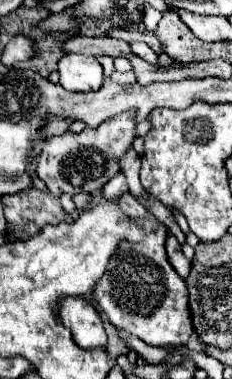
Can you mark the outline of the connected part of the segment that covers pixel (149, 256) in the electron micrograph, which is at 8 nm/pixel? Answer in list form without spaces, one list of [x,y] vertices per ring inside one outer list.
[[[137,219],[137,223],[145,229],[145,239],[139,243],[121,243],[105,275],[97,281],[93,295],[117,329],[125,329],[155,347],[185,345],[193,333],[189,295],[185,281],[173,271],[165,255],[167,227],[155,219]]]

